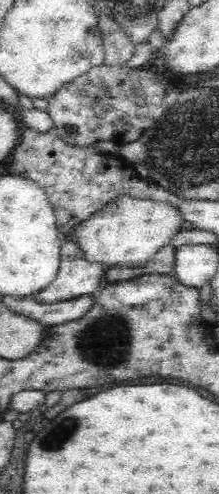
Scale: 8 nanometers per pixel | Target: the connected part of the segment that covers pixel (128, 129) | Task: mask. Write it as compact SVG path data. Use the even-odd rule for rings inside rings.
M104 63L99 67L89 69L87 73L79 75L65 83L49 98L45 112L53 122L52 129L65 145L79 148L96 149L95 143L111 141L117 146L137 141L140 135L151 127L165 111L163 85L146 68L129 68L125 65L108 66Z

